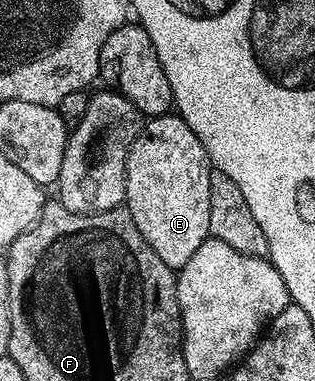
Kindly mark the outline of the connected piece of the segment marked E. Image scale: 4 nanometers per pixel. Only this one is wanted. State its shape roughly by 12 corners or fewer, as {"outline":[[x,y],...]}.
{"outline":[[177,113],[127,150],[125,209],[181,269],[211,235],[213,168]]}

